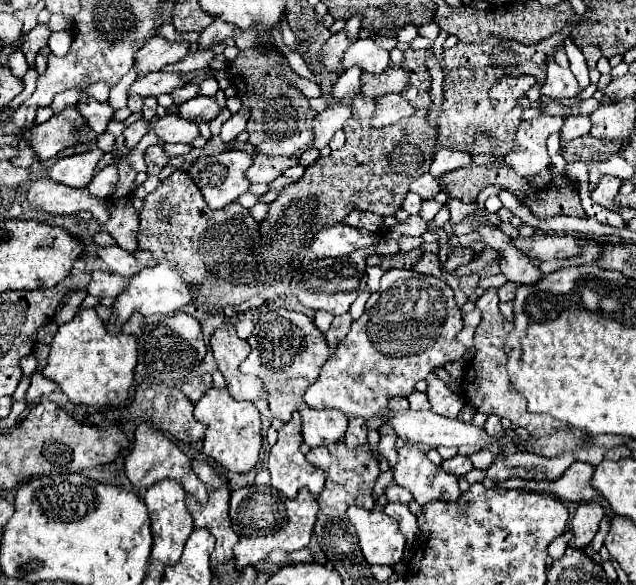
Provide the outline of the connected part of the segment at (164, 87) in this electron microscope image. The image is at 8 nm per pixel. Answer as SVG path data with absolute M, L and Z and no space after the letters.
M158 71L158 73L150 73L148 77L138 79L136 83L130 85L128 95L140 95L140 97L158 97L160 93L172 93L174 89L186 85L182 81L184 73L176 73L176 71Z

